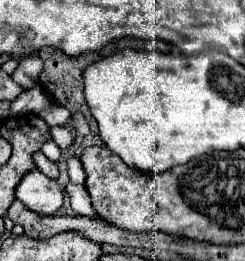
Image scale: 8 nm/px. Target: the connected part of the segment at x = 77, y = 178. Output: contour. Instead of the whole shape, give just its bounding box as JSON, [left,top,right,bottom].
[67,157,86,184]

